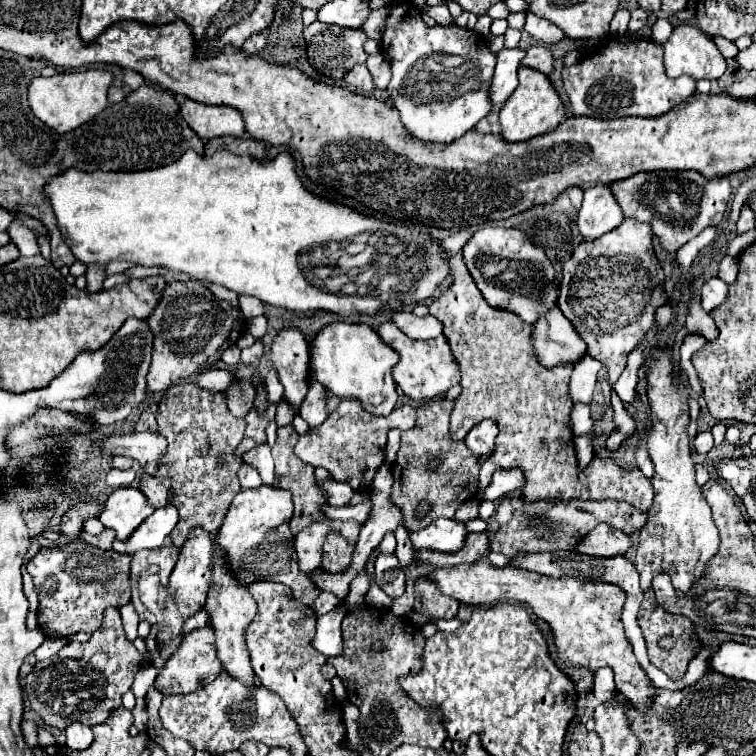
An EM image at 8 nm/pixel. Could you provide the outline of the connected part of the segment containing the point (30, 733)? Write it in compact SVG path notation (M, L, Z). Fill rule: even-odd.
M23 722L23 736L25 736L25 740L27 740L27 744L31 746L31 748L35 748L39 742L37 742L37 726L35 726L35 722Z

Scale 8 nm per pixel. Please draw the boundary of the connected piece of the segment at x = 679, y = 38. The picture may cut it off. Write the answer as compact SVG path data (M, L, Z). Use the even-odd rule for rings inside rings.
M679 24L663 44L665 48L665 72L669 78L689 74L695 80L717 80L723 76L727 64L717 50L713 38L701 32L697 26Z

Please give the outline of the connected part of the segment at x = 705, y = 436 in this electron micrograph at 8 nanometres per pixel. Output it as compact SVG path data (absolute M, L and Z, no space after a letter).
M699 432L695 438L695 450L699 454L707 454L713 448L713 436L711 432Z

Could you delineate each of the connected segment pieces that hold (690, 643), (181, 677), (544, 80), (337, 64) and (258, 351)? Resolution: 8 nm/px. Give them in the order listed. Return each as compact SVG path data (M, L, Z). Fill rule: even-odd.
M651 588L645 590L645 598L643 598L643 602L641 602L641 606L639 606L639 612L637 612L637 624L639 624L641 632L643 632L645 642L647 642L649 662L665 672L665 674L667 674L669 678L674 679L674 681L683 678L683 674L687 672L687 664L689 664L691 658L697 656L699 650L703 648L703 642L699 640L699 634L697 634L695 624L683 615L665 612L665 610L657 604L655 592L653 592ZM661 636L673 636L673 638L675 638L675 646L673 646L671 650L667 650L667 652L661 650L661 648L659 648L659 638L661 638Z
M205 626L201 630L189 632L183 638L181 648L177 648L175 654L171 654L171 658L165 662L163 670L155 678L155 688L165 692L165 696L189 694L193 690L199 690L201 686L207 686L209 682L213 682L219 672L221 672L221 662L215 654L215 636L213 636L213 630L209 626Z
M521 66L519 68L519 86L509 96L509 100L503 104L503 108L499 112L503 138L507 142L523 142L533 136L551 132L553 128L557 128L557 124L563 120L563 116L565 116L565 106L557 94L553 82L549 80L549 76L545 76L533 68Z
M313 22L303 30L303 36L307 40L307 54L311 66L331 78L331 80L341 80L345 72L349 72L355 64L361 64L367 60L367 54L363 50L363 42L367 40L365 32L361 28L341 28L341 26L329 26L323 22Z
M256 340L256 342L248 347L241 350L241 362L245 364L251 364L256 362L264 353L264 346L262 341Z

